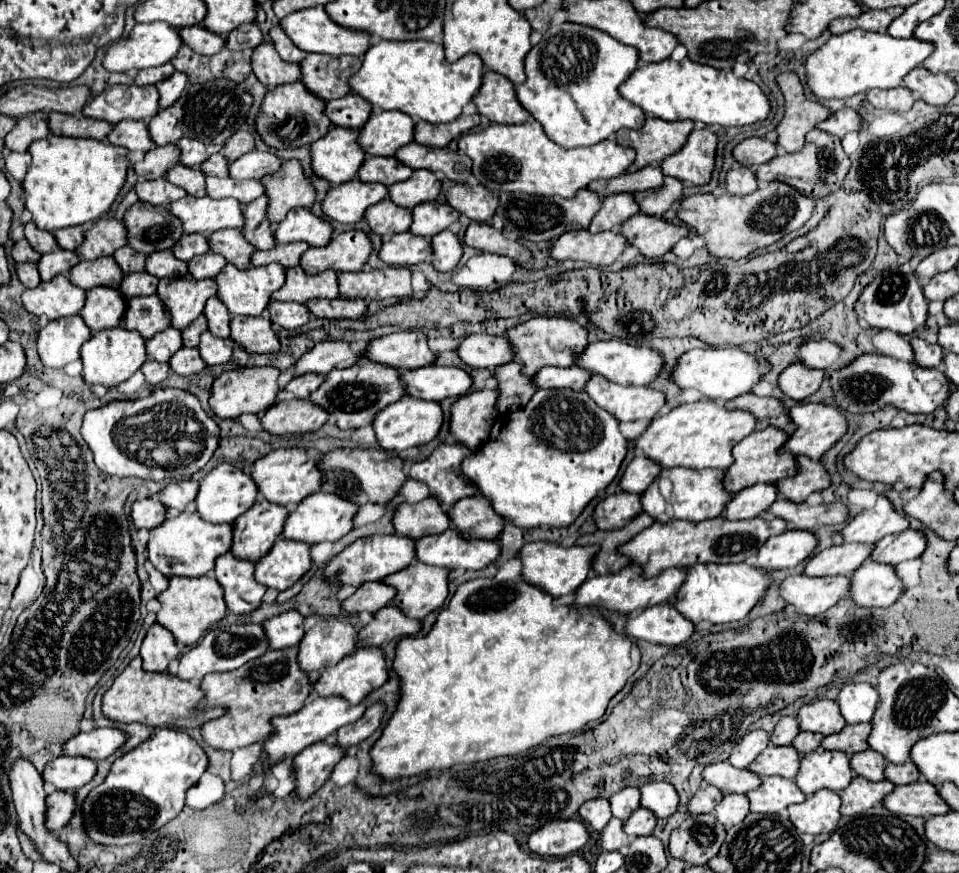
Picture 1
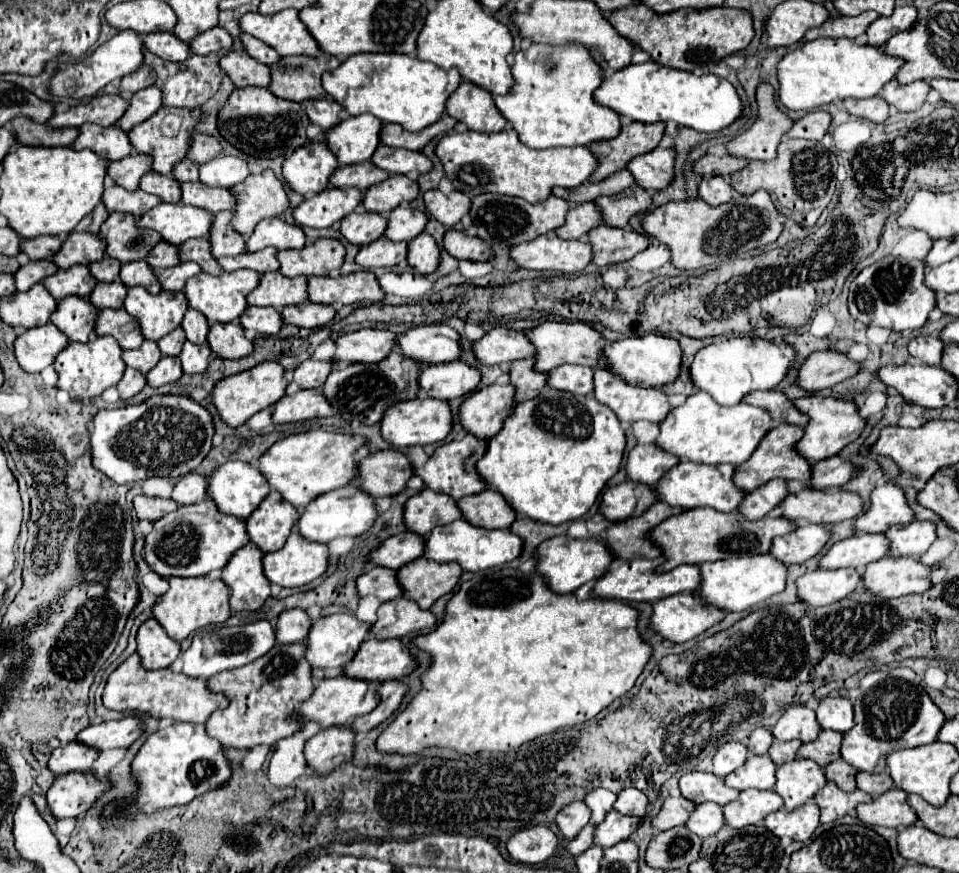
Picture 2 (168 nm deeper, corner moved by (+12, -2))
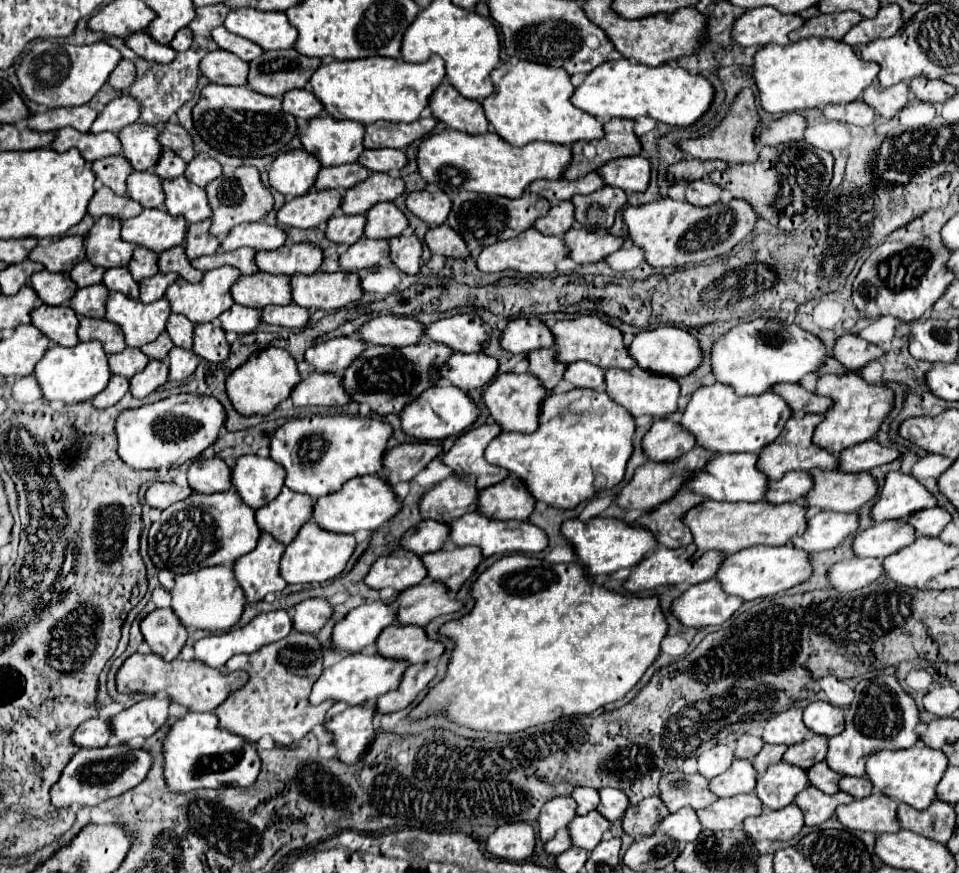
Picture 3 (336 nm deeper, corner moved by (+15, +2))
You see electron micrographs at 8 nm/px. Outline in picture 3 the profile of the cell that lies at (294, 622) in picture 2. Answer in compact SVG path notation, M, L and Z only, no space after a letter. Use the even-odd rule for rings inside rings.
M310 598L294 608L294 628L298 632L318 632L334 614L332 604L326 598Z

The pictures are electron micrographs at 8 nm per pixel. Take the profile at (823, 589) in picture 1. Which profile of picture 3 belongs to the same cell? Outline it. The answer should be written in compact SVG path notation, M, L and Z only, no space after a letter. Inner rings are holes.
M850 558L832 566L830 582L836 590L856 590L872 584L884 572L882 562L876 558Z

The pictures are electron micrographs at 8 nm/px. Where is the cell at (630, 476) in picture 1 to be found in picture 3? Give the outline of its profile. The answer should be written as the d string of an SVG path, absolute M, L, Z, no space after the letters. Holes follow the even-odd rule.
M656 420L644 436L644 450L654 462L676 460L694 448L694 436L674 420Z

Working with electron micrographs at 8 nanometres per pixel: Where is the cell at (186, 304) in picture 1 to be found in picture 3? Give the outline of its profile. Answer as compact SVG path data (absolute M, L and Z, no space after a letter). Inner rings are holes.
M108 294L106 314L108 322L120 326L126 346L140 348L164 332L164 320L170 316L170 306L166 298L152 304L140 304L138 300L128 300L124 294Z

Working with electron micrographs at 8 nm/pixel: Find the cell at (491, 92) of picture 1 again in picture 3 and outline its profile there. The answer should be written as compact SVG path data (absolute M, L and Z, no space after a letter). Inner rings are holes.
M444 78L440 86L432 92L428 106L432 116L444 122L452 130L460 130L466 134L484 134L488 132L488 120L484 118L484 110L478 102L472 102L456 90L452 90L450 82Z

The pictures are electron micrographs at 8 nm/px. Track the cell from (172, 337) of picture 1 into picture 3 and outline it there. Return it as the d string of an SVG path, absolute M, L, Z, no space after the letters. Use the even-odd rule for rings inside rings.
M126 348L118 354L108 356L110 372L118 374L118 376L124 376L124 378L132 378L140 370L144 370L144 366L148 362L150 362L150 358L144 358L144 354L140 354L138 348Z

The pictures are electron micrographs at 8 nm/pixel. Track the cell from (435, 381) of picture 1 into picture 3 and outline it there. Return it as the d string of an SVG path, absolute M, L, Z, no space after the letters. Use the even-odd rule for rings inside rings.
M454 352L452 358L440 368L440 376L462 390L474 390L488 384L498 370L498 360L484 352L462 354Z

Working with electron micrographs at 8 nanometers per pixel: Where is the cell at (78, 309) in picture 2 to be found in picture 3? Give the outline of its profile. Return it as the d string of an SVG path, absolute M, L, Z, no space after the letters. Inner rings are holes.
M38 306L30 312L32 324L58 346L76 346L76 326L78 316L70 306Z

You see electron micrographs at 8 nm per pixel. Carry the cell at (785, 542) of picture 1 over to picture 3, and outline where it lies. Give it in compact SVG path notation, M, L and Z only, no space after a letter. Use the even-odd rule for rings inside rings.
M822 510L808 520L808 528L802 536L792 538L792 544L810 554L824 552L840 546L850 534L858 530L858 512L832 512Z

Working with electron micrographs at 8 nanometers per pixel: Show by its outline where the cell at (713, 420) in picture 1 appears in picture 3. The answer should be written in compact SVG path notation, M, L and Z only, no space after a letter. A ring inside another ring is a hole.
M716 382L712 386L702 386L692 394L692 400L682 414L682 426L696 436L698 446L712 452L760 452L780 436L790 416L790 406L774 392L764 392L760 396L738 396L732 386Z

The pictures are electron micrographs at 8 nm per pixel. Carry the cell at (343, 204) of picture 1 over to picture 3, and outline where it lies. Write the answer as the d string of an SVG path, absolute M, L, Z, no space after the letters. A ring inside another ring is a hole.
M310 188L308 194L290 198L278 212L278 226L294 228L324 228L334 210L340 208L342 194L338 190L316 190Z

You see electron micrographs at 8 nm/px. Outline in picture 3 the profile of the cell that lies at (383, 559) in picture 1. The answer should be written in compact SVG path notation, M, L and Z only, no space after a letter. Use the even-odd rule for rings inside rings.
M422 520L420 524L406 532L406 536L402 538L402 548L412 550L418 556L424 556L428 552L440 550L448 542L448 536L450 536L448 524L436 520Z

